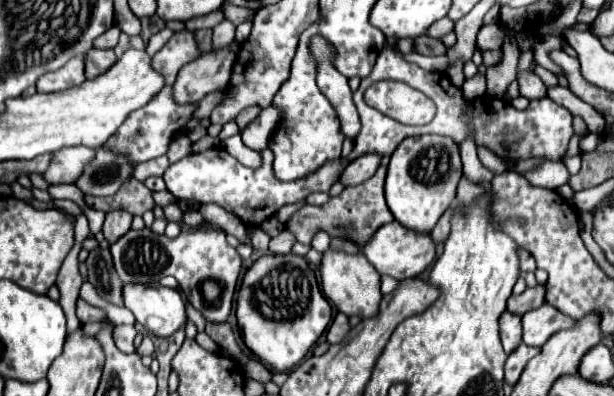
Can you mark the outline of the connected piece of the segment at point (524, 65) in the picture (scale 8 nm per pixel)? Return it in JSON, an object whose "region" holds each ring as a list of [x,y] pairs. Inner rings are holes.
{"region":[[[533,48],[522,52],[519,57],[517,68],[517,80],[519,80],[519,88],[521,88],[521,96],[529,98],[529,100],[537,100],[547,96],[547,86],[541,82],[541,78],[537,74],[529,71],[533,63]]]}

